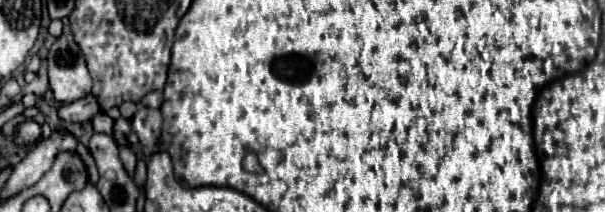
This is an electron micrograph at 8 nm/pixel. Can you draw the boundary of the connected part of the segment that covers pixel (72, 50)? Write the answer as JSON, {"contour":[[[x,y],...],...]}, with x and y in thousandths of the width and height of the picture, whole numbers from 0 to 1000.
{"contour":[[[106,94],[102,170],[79,245],[79,368],[89,462],[106,491],[126,481],[152,425],[152,368],[129,208],[122,208],[112,94]]]}

